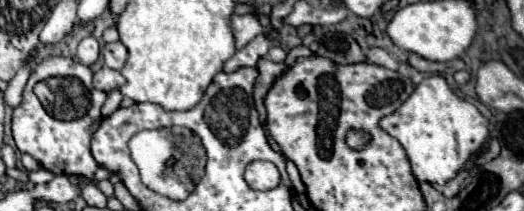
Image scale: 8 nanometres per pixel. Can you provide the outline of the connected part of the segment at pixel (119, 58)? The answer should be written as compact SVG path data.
M118 40L118 42L110 42L102 48L102 56L104 56L104 64L108 68L114 68L114 70L120 70L126 62L126 56L128 56L128 50L126 46Z

